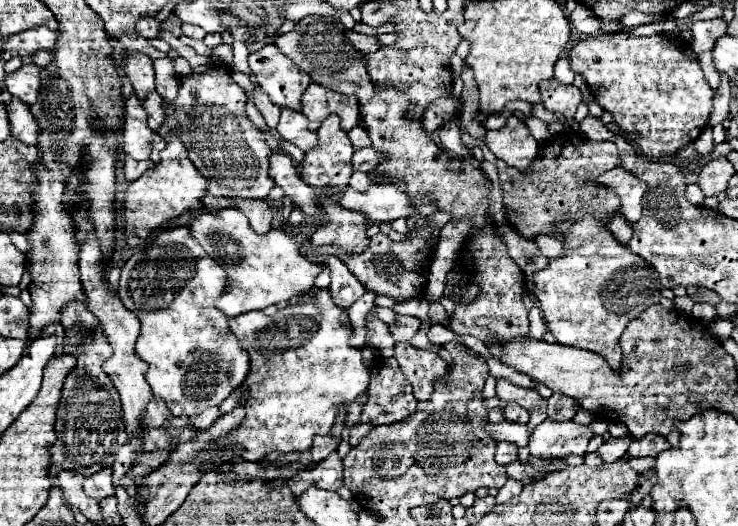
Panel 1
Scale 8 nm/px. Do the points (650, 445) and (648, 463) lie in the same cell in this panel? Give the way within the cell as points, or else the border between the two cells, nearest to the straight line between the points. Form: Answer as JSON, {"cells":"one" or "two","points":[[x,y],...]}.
{"cells":"two","points":[[627,456],[632,456],[635,458],[651,457],[656,459]]}

